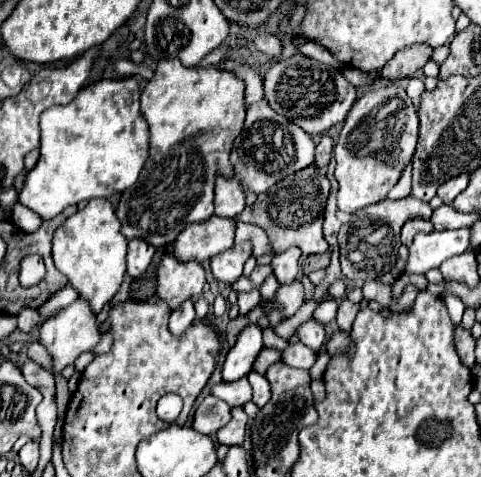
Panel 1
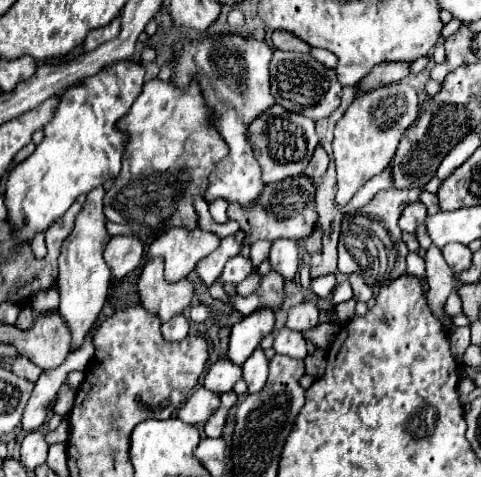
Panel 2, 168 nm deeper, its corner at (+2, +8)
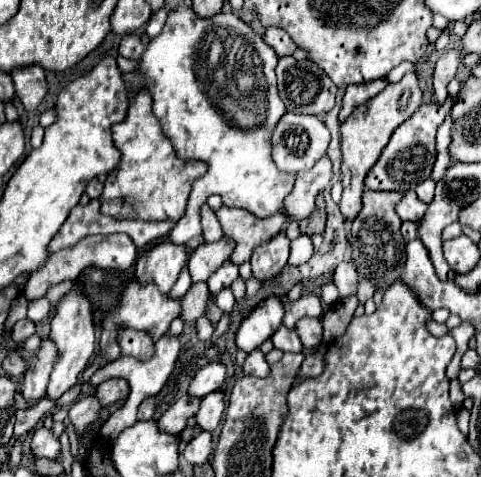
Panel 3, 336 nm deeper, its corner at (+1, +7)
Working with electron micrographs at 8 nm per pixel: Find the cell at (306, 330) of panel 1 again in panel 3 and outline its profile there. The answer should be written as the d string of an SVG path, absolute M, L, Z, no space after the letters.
M303 293L303 295L289 307L289 311L287 311L285 317L283 317L283 323L285 323L285 327L293 329L295 323L297 323L301 317L305 317L305 315L309 315L309 317L321 317L321 311L323 311L323 309L321 309L319 297L313 295L313 293Z

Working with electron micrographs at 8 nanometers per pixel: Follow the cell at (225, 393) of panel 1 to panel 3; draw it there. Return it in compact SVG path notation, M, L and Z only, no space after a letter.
M209 361L207 365L199 367L189 383L187 393L193 397L205 397L207 393L217 391L225 383L225 367L219 361Z

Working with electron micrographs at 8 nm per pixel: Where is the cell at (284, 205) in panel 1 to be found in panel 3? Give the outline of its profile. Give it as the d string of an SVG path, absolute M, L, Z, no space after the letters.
M225 205L217 211L217 217L223 227L223 233L237 243L233 255L229 257L229 261L235 265L249 261L253 249L261 243L267 243L287 223L287 217L283 213L277 213L269 219L257 219L245 209Z

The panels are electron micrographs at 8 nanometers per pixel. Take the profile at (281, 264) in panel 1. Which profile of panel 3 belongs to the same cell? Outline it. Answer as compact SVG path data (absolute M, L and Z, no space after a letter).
M281 231L277 237L267 241L265 245L259 245L257 251L251 255L251 271L253 277L265 281L283 271L289 259L289 239Z

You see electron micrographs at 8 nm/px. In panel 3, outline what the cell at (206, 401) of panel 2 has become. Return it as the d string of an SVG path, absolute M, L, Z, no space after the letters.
M181 395L181 397L157 419L157 427L159 427L161 431L165 431L165 433L179 435L179 433L185 429L187 419L197 413L197 407L199 407L199 399L197 399L197 397Z

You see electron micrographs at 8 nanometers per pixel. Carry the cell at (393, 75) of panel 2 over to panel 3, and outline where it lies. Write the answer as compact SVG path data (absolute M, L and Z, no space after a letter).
M377 79L377 81L369 81L365 85L349 85L345 95L343 95L343 107L339 113L339 121L345 121L355 107L359 107L361 103L369 101L371 97L375 97L379 91L383 91L387 85L385 79Z

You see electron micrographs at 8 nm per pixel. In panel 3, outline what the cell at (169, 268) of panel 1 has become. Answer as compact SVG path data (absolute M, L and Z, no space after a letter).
M137 281L129 283L127 289L123 291L121 295L121 301L119 301L119 307L115 311L111 311L105 319L103 319L103 333L101 333L101 339L99 339L99 355L115 361L121 353L121 347L117 345L117 333L119 329L123 327L131 327L131 329L137 329L137 331L147 331L151 335L153 341L157 341L171 325L171 321L179 315L179 301L177 299L169 299L167 295L161 295L153 283L149 285L139 285Z

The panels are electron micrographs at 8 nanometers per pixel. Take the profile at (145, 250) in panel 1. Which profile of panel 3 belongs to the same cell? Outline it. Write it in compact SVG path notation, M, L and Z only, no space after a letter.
M89 235L89 237L83 237L77 245L69 247L69 249L61 249L57 253L53 253L47 263L41 267L41 271L33 273L29 277L29 281L25 283L25 297L31 301L31 299L39 299L39 297L45 297L47 289L55 283L61 283L65 279L77 279L79 273L85 269L85 267L101 267L101 269L129 269L133 263L135 263L135 257L137 257L137 247L133 245L133 241L127 237L127 235Z

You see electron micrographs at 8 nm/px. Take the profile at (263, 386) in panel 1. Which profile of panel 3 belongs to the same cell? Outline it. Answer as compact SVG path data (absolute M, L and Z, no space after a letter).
M255 349L253 353L247 355L247 359L243 363L243 373L253 375L253 377L267 377L269 375L269 363L265 361L265 355L259 349Z

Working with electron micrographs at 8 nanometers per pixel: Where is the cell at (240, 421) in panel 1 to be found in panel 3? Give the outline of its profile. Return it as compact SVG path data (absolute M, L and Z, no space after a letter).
M213 391L201 399L199 411L195 413L195 421L203 431L213 431L223 415L225 403L223 403L223 391Z

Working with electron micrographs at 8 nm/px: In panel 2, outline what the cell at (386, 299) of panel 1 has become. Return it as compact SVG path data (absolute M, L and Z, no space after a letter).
M390 188L390 190L378 192L360 210L344 216L342 230L340 230L340 242L338 242L338 270L348 276L352 274L350 284L352 284L356 300L368 302L372 298L370 286L382 286L384 282L390 282L406 272L408 250L406 250L406 244L402 242L402 230L400 230L398 220L404 206L420 200L420 192L422 190L418 188L410 188L410 190Z

